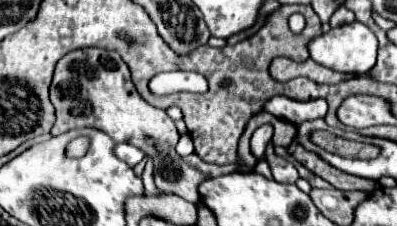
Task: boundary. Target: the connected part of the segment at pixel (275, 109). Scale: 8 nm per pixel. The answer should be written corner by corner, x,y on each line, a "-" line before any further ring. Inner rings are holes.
274,96
266,102
264,106
266,112
274,114
276,118
288,120
292,124
302,124
306,120
316,120
316,118
324,118
328,104
326,100
308,100
308,102
298,102
286,96

